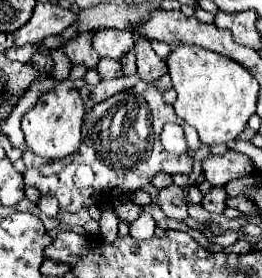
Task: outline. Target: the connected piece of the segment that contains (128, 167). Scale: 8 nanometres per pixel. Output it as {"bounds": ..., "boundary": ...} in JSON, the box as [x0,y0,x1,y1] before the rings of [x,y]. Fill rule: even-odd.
{"bounds":[23,75,201,213],"boundary":[[[169,75],[159,79],[159,85],[151,85],[139,81],[133,89],[117,93],[93,109],[89,109],[83,117],[83,139],[77,153],[67,155],[57,161],[49,161],[41,169],[27,169],[23,179],[27,185],[39,189],[41,195],[53,195],[59,201],[61,211],[77,213],[91,205],[113,203],[125,193],[137,191],[141,185],[149,185],[149,179],[157,173],[189,173],[191,171],[191,155],[173,155],[167,153],[159,141],[159,133],[165,123],[179,123],[185,129],[189,145],[201,145],[197,131],[183,123],[163,101],[163,93],[171,87]],[[133,123],[143,123],[143,139],[137,135],[137,129],[131,129]]]}

